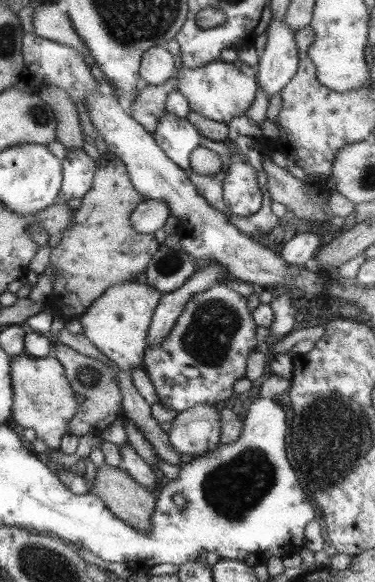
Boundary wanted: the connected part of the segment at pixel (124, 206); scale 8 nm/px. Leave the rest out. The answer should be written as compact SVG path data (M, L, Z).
M107 152L104 155L99 155L98 158L96 158L95 167L96 172L94 173L91 187L84 194L84 197L81 197L82 204L80 204L80 206L74 210L73 219L71 219L71 225L69 225L69 227L67 227L67 229L62 232L60 244L56 245L56 248L50 249L48 264L51 265L53 271L55 271L56 277L51 287L51 293L48 295L47 305L50 308L50 311L63 319L82 315L86 309L88 309L88 307L90 307L90 305L95 302L95 299L98 299L108 287L112 287L117 283L132 283L135 281L136 275L145 269L145 267L148 265L148 262L150 261L150 258L152 258L152 255L156 253L159 247L159 244L155 241L155 238L152 235L142 235L130 225L129 215L132 213L132 210L143 201L143 197L132 188L130 179L126 174L125 166L113 154Z

